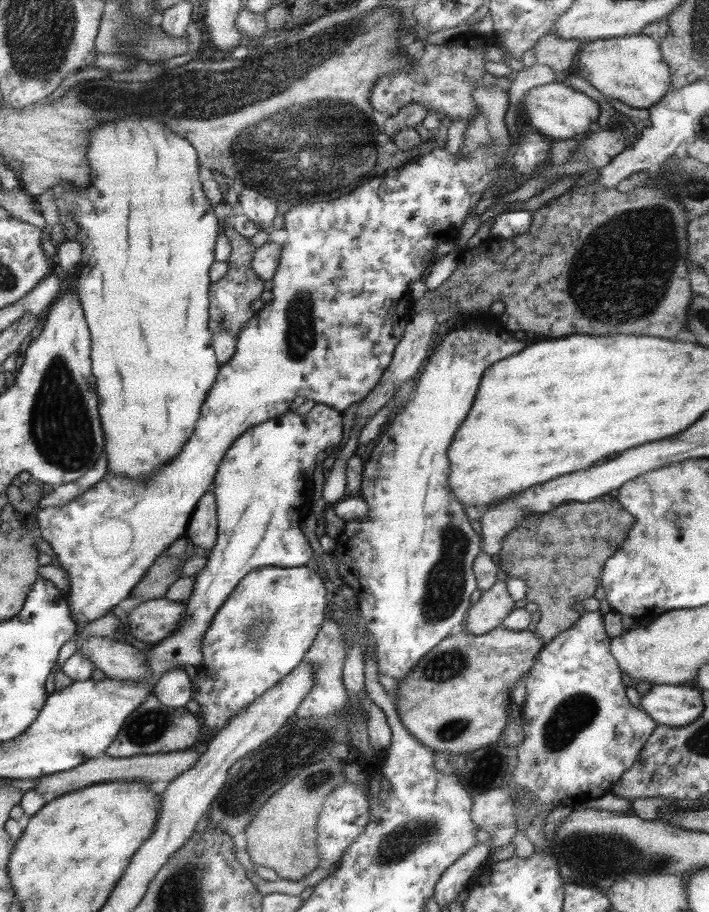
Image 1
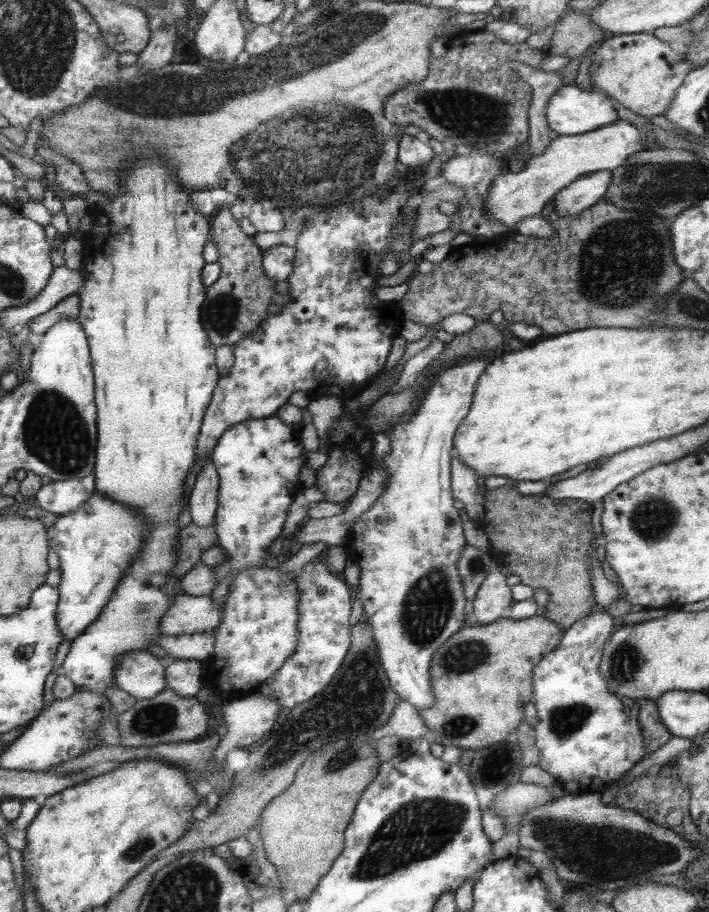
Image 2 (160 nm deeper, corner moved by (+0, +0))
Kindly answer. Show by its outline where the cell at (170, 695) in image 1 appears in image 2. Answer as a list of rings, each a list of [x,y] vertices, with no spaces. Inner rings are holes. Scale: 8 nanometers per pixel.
[[[172,659],[167,663],[166,680],[168,688],[172,688],[180,695],[194,697],[201,692],[203,681],[201,672],[204,664],[197,659]]]

